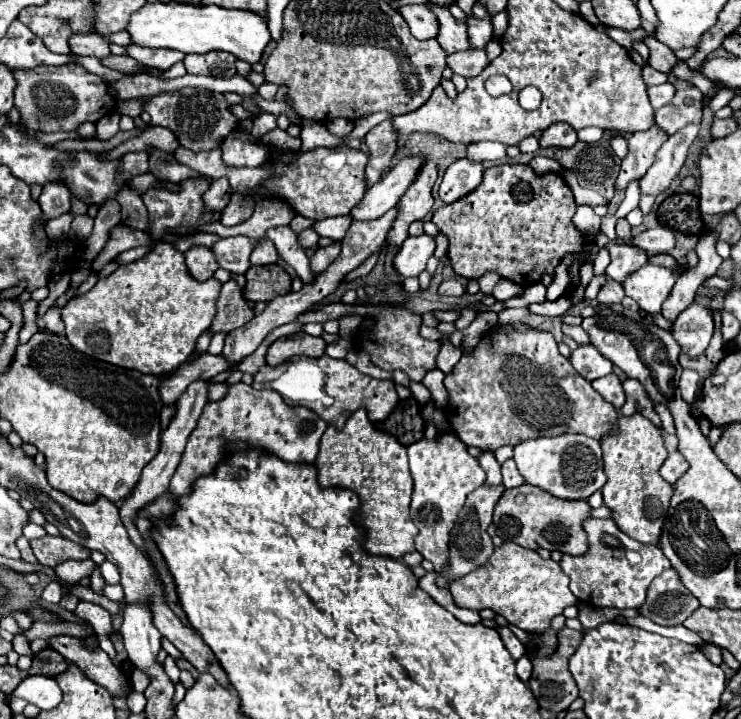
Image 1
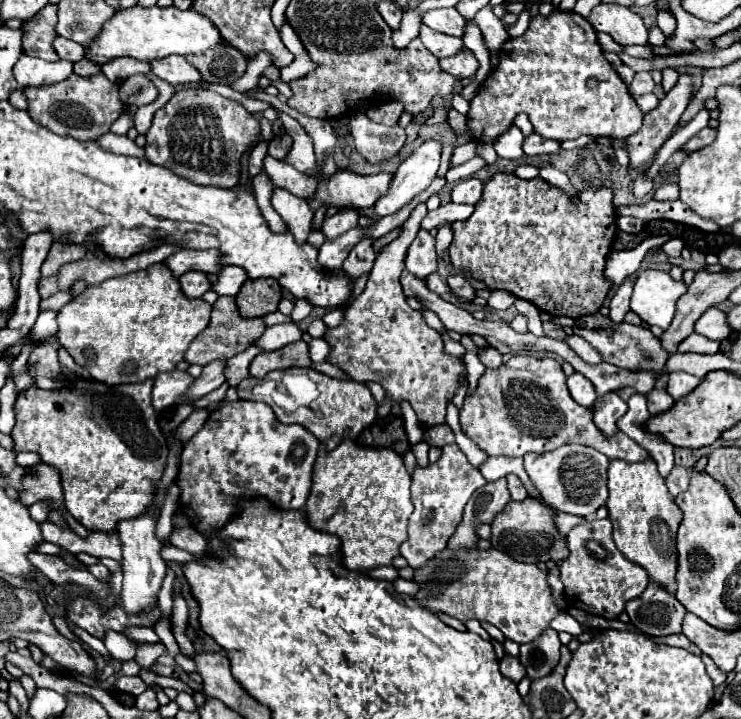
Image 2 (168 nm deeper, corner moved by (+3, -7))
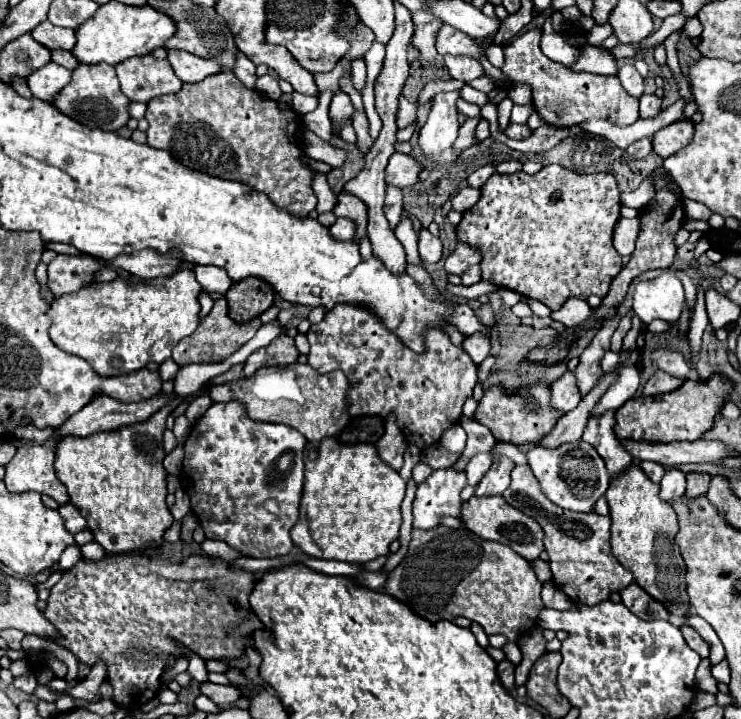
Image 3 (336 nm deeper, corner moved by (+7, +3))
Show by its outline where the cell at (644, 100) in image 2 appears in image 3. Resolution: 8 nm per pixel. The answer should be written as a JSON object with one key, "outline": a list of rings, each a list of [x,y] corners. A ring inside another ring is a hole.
{"outline":[[[625,65],[617,73],[617,78],[621,80],[623,88],[633,96],[639,98],[643,94],[643,78],[639,76],[639,72],[635,70],[633,65]]]}

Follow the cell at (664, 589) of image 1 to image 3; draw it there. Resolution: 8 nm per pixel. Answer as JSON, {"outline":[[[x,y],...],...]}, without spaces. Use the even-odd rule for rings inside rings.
{"outline":[[[635,582],[629,584],[623,592],[621,592],[621,600],[623,604],[639,618],[643,620],[655,620],[655,618],[669,618],[669,612],[663,604],[657,604],[657,600],[653,600],[651,596],[647,596],[647,592],[637,586]]]}

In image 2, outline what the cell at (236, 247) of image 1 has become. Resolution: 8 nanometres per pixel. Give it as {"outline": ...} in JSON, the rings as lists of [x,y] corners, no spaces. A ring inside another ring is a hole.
{"outline":[[[179,250],[177,254],[171,254],[165,264],[177,278],[189,270],[203,270],[207,274],[221,272],[217,266],[217,250]]]}

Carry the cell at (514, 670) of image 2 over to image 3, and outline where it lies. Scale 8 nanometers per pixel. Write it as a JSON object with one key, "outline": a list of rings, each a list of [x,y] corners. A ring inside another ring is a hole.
{"outline":[[[503,660],[503,662],[497,664],[497,676],[499,676],[503,688],[509,690],[509,692],[515,688],[515,676],[513,676],[513,670],[515,670],[515,666],[513,666],[509,660]]]}

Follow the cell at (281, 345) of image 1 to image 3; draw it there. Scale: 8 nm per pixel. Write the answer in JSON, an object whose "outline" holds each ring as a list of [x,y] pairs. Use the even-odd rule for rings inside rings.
{"outline":[[[281,334],[269,346],[259,348],[247,358],[243,374],[253,376],[263,366],[289,366],[289,364],[295,364],[297,358],[299,358],[299,352],[295,348],[293,338],[289,338],[287,334]]]}

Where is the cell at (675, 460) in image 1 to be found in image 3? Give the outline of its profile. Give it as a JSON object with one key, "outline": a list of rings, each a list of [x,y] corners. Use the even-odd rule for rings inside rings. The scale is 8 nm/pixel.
{"outline":[[[667,470],[659,486],[661,486],[661,492],[659,492],[661,500],[669,502],[675,498],[681,498],[685,494],[685,474],[679,470]]]}

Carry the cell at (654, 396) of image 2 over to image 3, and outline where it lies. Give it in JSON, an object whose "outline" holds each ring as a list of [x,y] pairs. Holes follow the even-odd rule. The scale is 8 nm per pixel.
{"outline":[[[657,370],[645,384],[643,394],[645,396],[655,396],[655,394],[665,394],[665,392],[673,392],[675,388],[679,388],[685,382],[685,378],[675,378],[667,372]]]}

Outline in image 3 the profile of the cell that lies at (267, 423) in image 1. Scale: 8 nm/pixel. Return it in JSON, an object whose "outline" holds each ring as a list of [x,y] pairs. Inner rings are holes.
{"outline":[[[225,402],[225,404],[213,404],[207,414],[191,428],[189,438],[185,440],[185,458],[183,458],[183,472],[181,482],[185,484],[191,504],[195,510],[191,510],[199,524],[205,530],[207,538],[223,540],[229,546],[237,548],[245,556],[251,558],[275,558],[289,554],[293,548],[291,542],[291,528],[299,518],[299,500],[303,492],[303,448],[307,440],[297,430],[283,426],[283,424],[269,424],[269,422],[253,422],[247,418],[243,404],[239,402]],[[195,484],[209,484],[209,498],[213,498],[213,504],[209,502],[209,510],[199,510],[201,500],[205,498],[205,492],[195,488]],[[267,500],[275,500],[279,504],[279,514],[271,514],[263,508]]]}

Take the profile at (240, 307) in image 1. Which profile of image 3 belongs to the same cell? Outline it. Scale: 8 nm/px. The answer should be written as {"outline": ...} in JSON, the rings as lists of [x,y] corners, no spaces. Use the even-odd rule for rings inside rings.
{"outline":[[[221,298],[215,302],[213,310],[201,320],[201,324],[197,326],[197,330],[187,336],[185,340],[181,340],[175,348],[173,348],[173,362],[179,364],[179,366],[185,366],[185,364],[217,364],[225,358],[229,358],[233,352],[237,352],[245,342],[249,342],[255,332],[259,330],[261,322],[255,318],[247,324],[235,324],[229,316],[227,316],[227,302]]]}

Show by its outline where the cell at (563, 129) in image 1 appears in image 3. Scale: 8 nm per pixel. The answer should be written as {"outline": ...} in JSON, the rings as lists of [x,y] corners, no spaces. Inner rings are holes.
{"outline":[[[509,124],[505,128],[505,134],[507,138],[515,138],[515,140],[523,140],[527,136],[531,136],[531,130],[527,126],[521,126],[521,124]]]}

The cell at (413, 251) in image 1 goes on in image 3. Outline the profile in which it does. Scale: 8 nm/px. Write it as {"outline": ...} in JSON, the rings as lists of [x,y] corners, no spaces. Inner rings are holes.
{"outline":[[[421,230],[419,234],[419,256],[423,262],[439,262],[443,254],[441,240],[433,236],[429,230]]]}

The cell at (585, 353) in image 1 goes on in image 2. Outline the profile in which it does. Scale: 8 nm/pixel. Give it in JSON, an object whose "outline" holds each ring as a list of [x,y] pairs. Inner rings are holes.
{"outline":[[[573,372],[567,378],[567,388],[569,388],[575,402],[579,402],[581,406],[593,406],[597,394],[593,390],[593,384],[581,372]]]}

